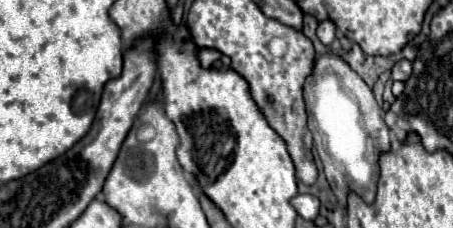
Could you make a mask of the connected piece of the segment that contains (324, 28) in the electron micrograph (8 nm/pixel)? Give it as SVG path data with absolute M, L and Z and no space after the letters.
M321 21L319 25L317 25L317 37L321 39L321 43L323 45L331 45L331 41L335 39L335 25L333 25L333 21Z

